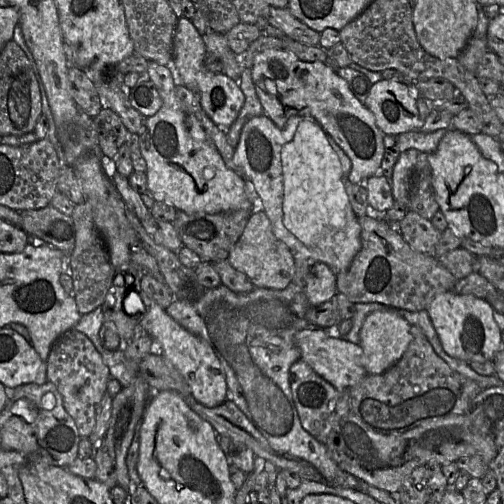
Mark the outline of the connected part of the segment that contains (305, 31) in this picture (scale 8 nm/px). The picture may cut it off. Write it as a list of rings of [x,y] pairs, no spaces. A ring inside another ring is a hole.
[[[271,7],[267,10],[265,19],[269,24],[280,29],[286,36],[307,46],[319,46],[320,33],[310,28],[296,18],[289,7]]]

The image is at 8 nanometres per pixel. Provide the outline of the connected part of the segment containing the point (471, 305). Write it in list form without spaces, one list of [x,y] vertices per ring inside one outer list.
[[[453,290],[437,295],[427,310],[444,350],[467,363],[493,361],[502,348],[502,332],[494,318],[495,309],[489,302]]]

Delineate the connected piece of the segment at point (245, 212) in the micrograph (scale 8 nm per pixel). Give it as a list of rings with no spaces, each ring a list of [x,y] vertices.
[[[239,209],[215,214],[188,214],[177,210],[176,218],[172,222],[184,246],[190,248],[207,263],[227,260],[229,253],[241,237],[252,209]]]

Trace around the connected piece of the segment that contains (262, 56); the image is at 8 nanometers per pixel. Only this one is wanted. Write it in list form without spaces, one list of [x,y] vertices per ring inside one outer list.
[[[267,49],[255,56],[251,75],[264,114],[278,127],[283,128],[292,116],[304,116],[317,122],[335,141],[352,163],[346,181],[348,179],[351,183],[363,184],[368,178],[379,173],[384,155],[385,135],[377,126],[373,113],[354,96],[347,81],[328,64],[304,62],[285,49]]]

